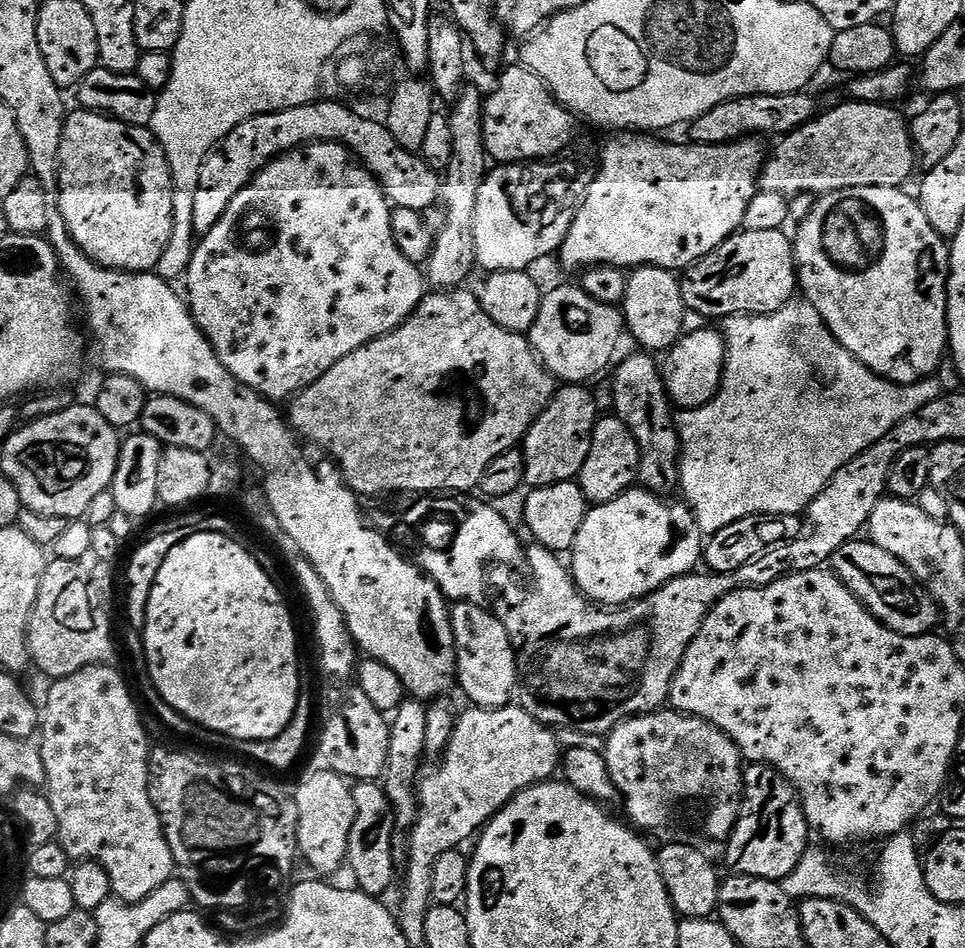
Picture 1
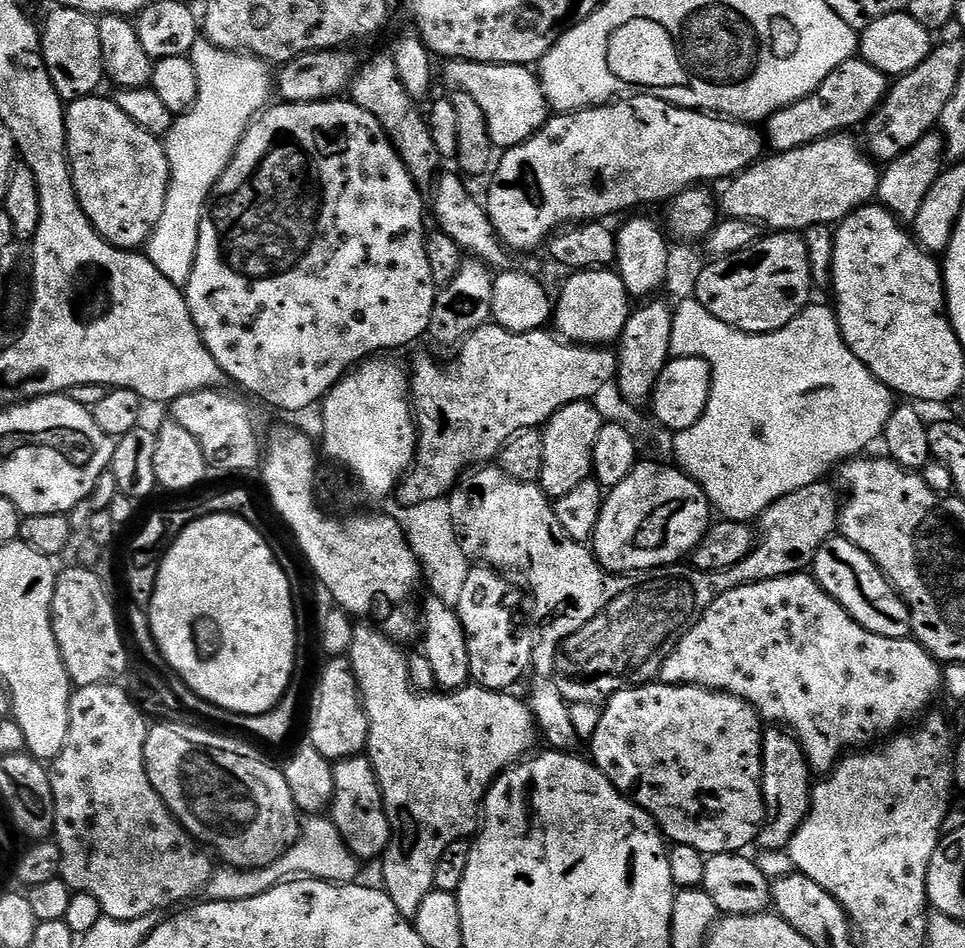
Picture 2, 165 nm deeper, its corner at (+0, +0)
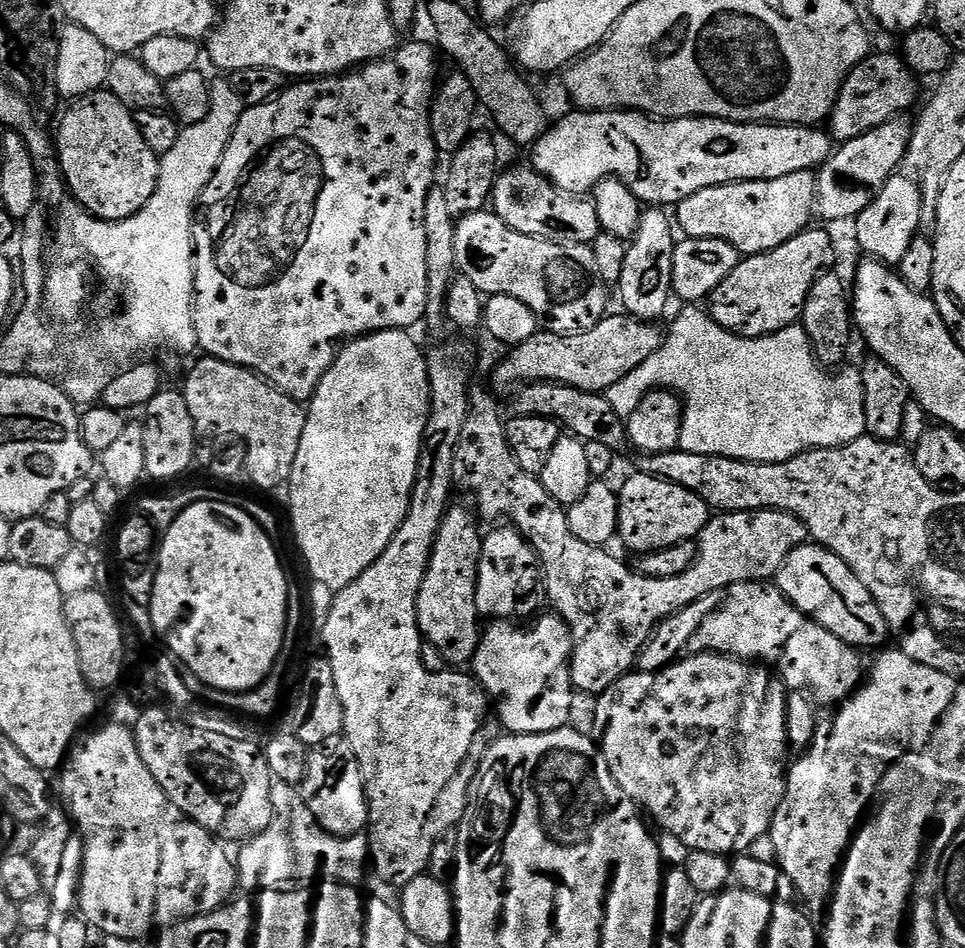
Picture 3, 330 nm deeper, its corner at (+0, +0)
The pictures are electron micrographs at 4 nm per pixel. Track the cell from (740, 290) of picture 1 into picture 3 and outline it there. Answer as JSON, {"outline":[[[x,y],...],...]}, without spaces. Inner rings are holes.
{"outline":[[[809,226],[804,231],[790,238],[782,246],[757,256],[744,256],[734,270],[730,270],[726,282],[718,286],[706,301],[706,311],[718,326],[745,340],[757,340],[759,336],[772,336],[781,332],[783,328],[791,328],[801,319],[803,306],[810,288],[814,286],[816,277],[829,271],[835,262],[834,247],[830,242],[830,235],[823,227]]]}

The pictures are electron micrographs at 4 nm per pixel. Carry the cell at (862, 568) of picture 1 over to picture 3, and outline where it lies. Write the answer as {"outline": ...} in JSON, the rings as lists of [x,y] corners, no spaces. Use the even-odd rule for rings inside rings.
{"outline":[[[805,542],[795,548],[774,577],[774,583],[795,608],[802,610],[802,614],[806,614],[811,620],[826,626],[830,634],[837,636],[849,648],[880,650],[890,640],[888,623],[882,610],[878,610],[878,602],[874,602],[870,590],[862,586],[854,570],[850,570],[850,566],[846,566],[846,562],[838,558],[838,554],[821,544]]]}

